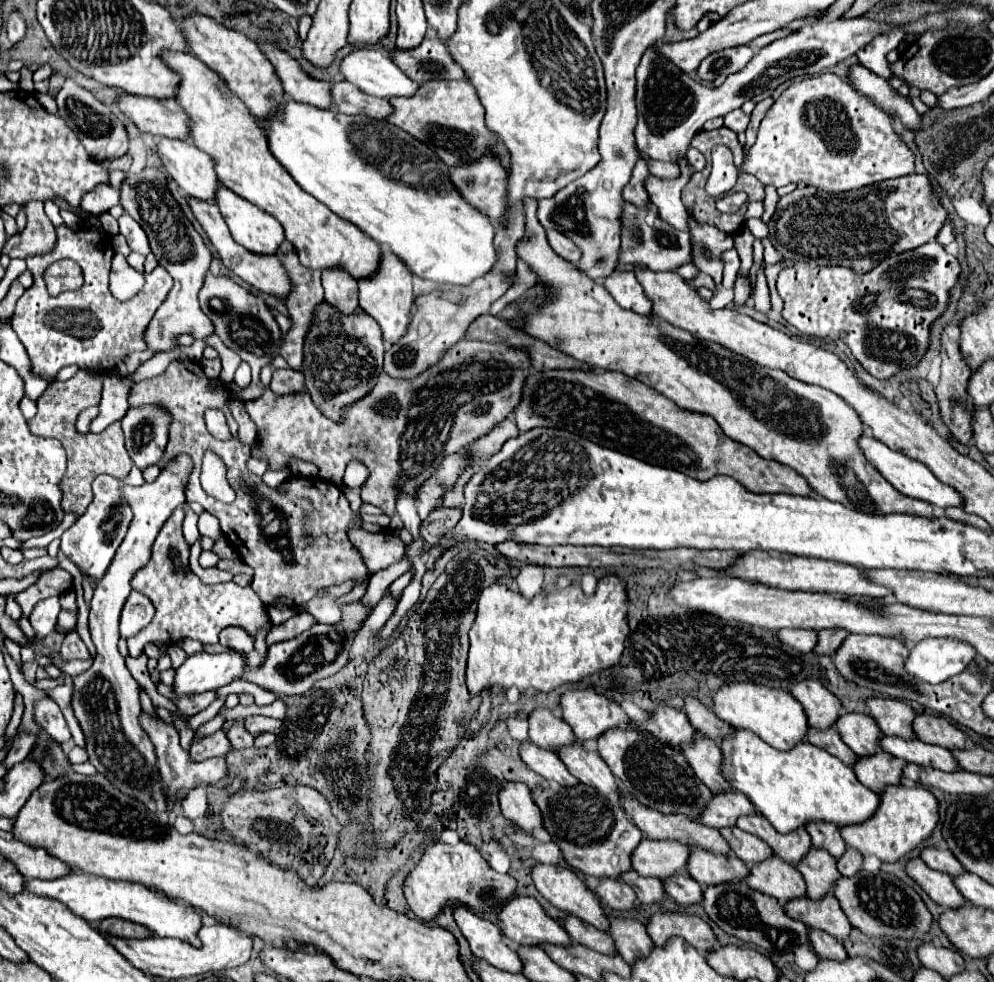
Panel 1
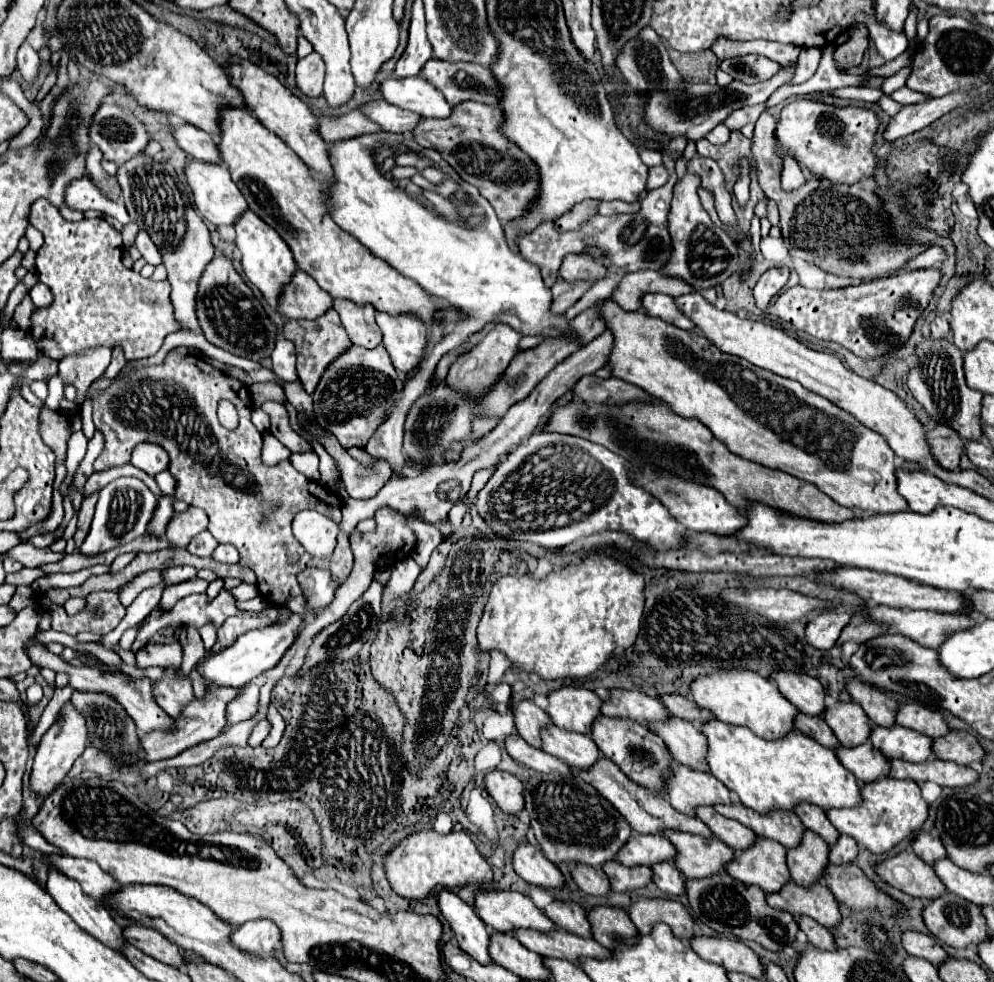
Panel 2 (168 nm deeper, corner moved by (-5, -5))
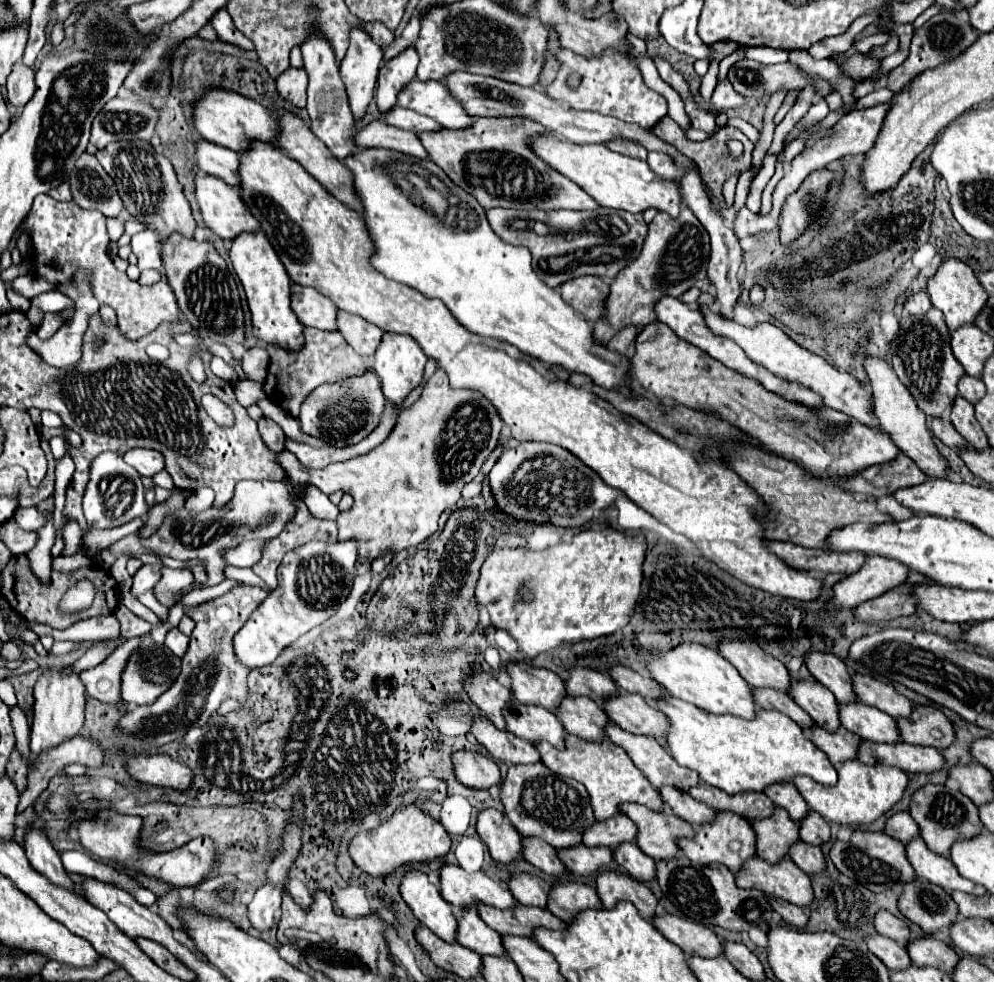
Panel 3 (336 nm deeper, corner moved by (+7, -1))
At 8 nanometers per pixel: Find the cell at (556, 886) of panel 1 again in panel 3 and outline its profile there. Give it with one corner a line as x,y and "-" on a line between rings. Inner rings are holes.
483,809
477,817
477,833
489,847
491,857
497,863
513,863
523,857
521,835
511,821
497,809

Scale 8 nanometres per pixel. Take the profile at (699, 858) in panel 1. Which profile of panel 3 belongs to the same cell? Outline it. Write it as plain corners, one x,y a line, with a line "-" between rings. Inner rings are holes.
629,803
629,805
623,805
621,811
635,821
639,833
637,833
637,845
643,853
647,853
649,857
653,857
655,861
669,861
669,859
675,859
677,853
679,853
679,839
693,839
695,837
695,829
693,825
689,825
687,821
675,817
673,813
653,813
651,809
643,807
643,805
635,805
635,803

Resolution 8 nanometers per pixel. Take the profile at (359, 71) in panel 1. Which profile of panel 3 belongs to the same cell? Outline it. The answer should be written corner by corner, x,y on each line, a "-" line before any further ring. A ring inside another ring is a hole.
413,79
397,95
397,105
407,107
415,113
433,117
441,127
447,127
447,129
463,129
463,127
469,127
469,123
473,121
461,109
455,97
449,95
449,91
441,81

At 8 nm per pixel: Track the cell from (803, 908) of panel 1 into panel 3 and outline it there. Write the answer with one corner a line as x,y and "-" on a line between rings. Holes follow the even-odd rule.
759,857
747,861
745,869
737,875
737,885
741,889
759,889
797,907
809,907
815,899
809,875
797,869
789,857
777,865
769,865

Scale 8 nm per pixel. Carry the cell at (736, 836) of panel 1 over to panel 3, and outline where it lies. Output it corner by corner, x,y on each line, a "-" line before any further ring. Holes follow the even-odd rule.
665,785
665,789
661,789
659,793
661,793
663,801
671,807
671,811
673,811
677,817
685,819
687,823
691,823
691,825
695,825
695,827
699,827
699,825
703,825
703,823
711,823
711,821
715,821
715,817
717,817
717,811
715,811
715,809
711,809
711,807
705,805
705,803
693,801
693,797
689,797
689,795
683,793
681,789
675,789
675,787
671,787
671,785

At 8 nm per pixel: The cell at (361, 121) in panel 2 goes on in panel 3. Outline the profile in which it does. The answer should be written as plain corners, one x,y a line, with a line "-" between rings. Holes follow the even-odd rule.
371,121
369,125
357,129
353,135
353,141
357,149
387,147
401,153
409,153
413,157
427,157
427,151
421,147
415,133
385,125
383,121

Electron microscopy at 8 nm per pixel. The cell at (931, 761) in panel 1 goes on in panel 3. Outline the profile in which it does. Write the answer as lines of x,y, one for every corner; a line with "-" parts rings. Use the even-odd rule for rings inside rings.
849,703
839,705
839,719
843,727
861,739
875,741
875,743
899,743
901,733
897,721
887,713
873,709
863,703

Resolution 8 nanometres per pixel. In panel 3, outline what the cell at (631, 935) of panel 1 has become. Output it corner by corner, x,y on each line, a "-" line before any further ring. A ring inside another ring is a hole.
561,881
553,887
553,897
549,899
549,911
563,921
573,921
585,909
603,909
597,891
583,883

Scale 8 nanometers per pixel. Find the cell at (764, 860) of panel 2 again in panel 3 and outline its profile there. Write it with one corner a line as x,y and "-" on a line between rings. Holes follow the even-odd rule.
719,813
717,821
697,827
695,839
683,839
683,841
679,841
679,847
685,857
689,857
691,861
695,861
699,865
721,863
733,873
739,873
747,859
757,857
757,837
755,837
751,823
743,821
743,817
737,817
733,813

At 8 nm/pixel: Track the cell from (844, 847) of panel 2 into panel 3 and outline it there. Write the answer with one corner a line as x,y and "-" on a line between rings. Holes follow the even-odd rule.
809,811
809,815
799,823
799,829
801,829
801,841
809,845
821,845
831,841
831,827
819,813

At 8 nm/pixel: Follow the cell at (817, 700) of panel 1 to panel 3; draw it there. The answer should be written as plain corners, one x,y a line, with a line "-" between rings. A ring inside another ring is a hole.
721,639
719,653
727,657
727,661
741,673
741,677
751,687
763,687
763,689
769,687
789,693
793,683
789,669
775,657
767,655
755,641

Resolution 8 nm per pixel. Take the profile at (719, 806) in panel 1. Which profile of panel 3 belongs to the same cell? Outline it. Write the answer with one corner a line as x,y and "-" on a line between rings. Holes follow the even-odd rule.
607,725
607,737
615,745
623,747
635,767
647,777
647,781
661,789
663,785
673,785
681,791
689,791
695,785
701,785
701,779
691,769
685,769
673,761
671,753
653,737
633,735
623,731
617,725

